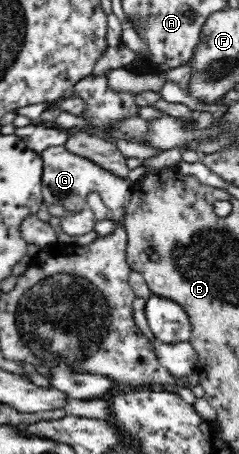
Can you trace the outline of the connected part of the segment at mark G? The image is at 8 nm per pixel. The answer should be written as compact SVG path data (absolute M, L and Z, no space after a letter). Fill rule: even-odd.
M53 146L41 152L43 160L42 192L44 203L64 206L65 212L74 214L84 209L90 193L98 193L102 203L106 205L107 218L122 224L133 195L134 182L128 177L118 178L118 175L104 170L98 163L89 158L72 154L65 146Z

